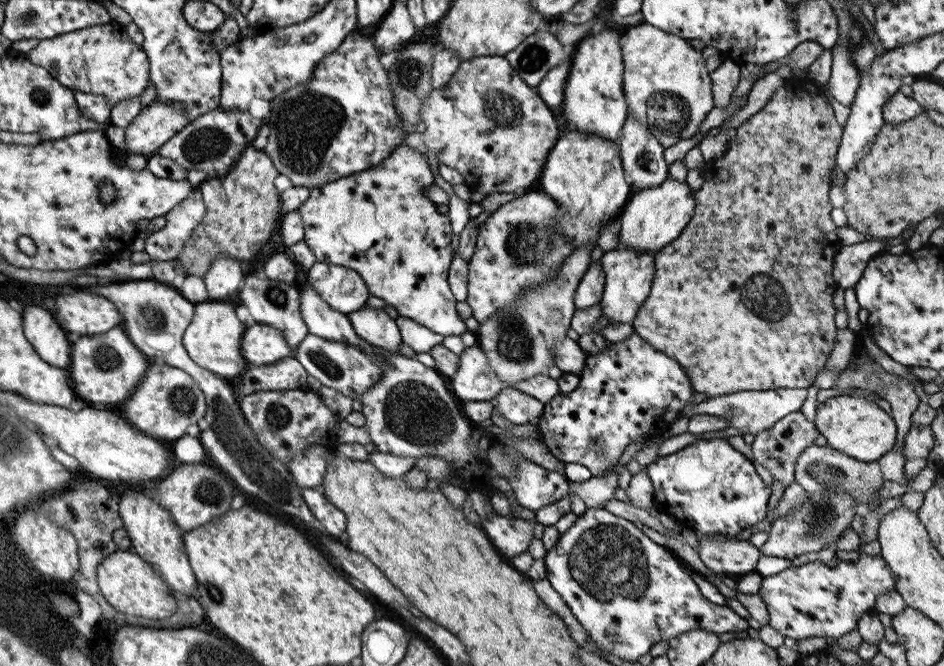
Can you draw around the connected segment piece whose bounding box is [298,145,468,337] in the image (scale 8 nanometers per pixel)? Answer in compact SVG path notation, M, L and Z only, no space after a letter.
M401 145L373 168L311 188L308 200L298 209L305 228L304 242L317 261L355 270L364 279L369 293L394 306L400 316L415 320L443 337L460 336L468 330L456 311L457 299L448 284L455 252L451 244L453 230L447 213L440 213L437 204L428 198L428 187L434 181L427 157Z

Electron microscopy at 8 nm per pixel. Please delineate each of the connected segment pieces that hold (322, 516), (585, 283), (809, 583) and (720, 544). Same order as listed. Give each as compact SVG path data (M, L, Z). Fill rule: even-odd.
M302 489L302 496L315 519L330 536L345 536L346 515L336 508L319 489Z
M591 261L585 275L578 283L574 295L574 304L577 309L597 305L603 297L605 287L605 274L600 261Z
M861 554L858 561L839 560L833 567L820 563L818 559L798 567L788 567L785 571L774 576L763 576L760 582L760 597L764 598L764 604L768 605L768 625L780 632L784 637L801 640L818 636L818 638L838 638L856 630L860 616L868 613L876 613L876 600L882 594L895 591L894 575L883 556Z
M704 535L698 553L712 572L738 578L755 570L761 550L748 540L716 541L714 535Z

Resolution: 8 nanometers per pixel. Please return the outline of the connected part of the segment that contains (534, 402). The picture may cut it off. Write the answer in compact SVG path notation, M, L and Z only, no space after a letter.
M505 386L491 402L494 409L512 424L537 425L544 408L544 403L537 398L508 386Z

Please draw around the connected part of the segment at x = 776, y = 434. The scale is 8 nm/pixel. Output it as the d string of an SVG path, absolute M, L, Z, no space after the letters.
M794 411L777 420L770 428L755 434L755 439L751 444L752 458L760 466L764 466L768 472L782 482L785 488L790 485L796 485L795 482L795 464L797 456L808 446L814 445L818 430L814 423L808 421L802 411Z

